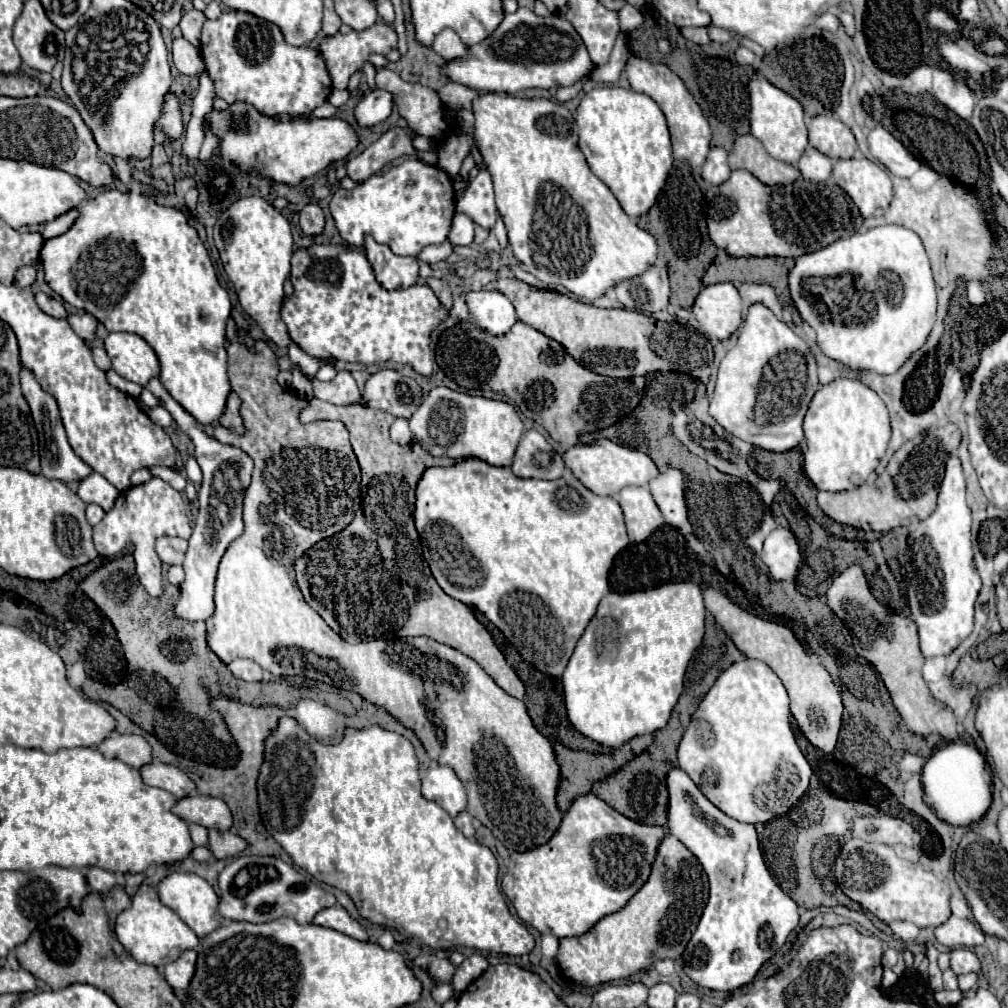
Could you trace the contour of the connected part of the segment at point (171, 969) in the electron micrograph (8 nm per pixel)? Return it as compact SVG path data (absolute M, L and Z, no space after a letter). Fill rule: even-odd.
M185 950L175 962L169 962L161 968L161 976L173 990L187 990L189 978L193 978L193 966L197 960L197 950Z

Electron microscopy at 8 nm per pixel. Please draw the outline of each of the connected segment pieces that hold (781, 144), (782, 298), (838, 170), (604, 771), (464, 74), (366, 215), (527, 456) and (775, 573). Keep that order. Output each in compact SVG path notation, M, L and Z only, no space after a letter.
M753 78L749 82L749 96L751 96L751 134L765 146L765 150L781 162L797 164L805 148L809 146L807 128L805 128L805 114L801 104L795 98L789 98L783 90L777 90L773 84L765 82L763 78Z
M719 250L717 258L703 276L703 286L719 282L755 282L773 286L779 302L785 308L793 308L787 286L789 264L785 258L733 258Z
M863 156L837 160L833 164L833 180L851 196L863 218L873 216L877 208L887 208L893 200L887 170Z
M641 736L639 738L639 752L635 752L637 748L637 742L629 742L625 744L623 748L615 750L615 754L589 754L589 752L581 752L581 750L571 750L563 744L555 744L555 754L557 754L557 762L561 766L561 786L559 786L559 792L557 792L557 806L559 810L565 814L571 806L571 802L583 794L589 794L591 792L591 786L593 782L597 780L603 780L607 778L609 774L617 772L621 766L625 766L629 760L633 760L635 756L639 756L641 752L647 750L647 746L653 742L653 736Z
M529 8L505 14L499 28L485 42L469 48L467 58L461 62L447 62L443 68L453 82L465 84L479 92L487 90L497 94L515 94L527 88L555 90L559 86L573 86L591 70L593 64L589 62L589 52L573 26L557 14L541 18Z
M417 158L399 162L383 174L373 174L355 190L339 188L329 204L341 238L363 248L365 236L387 244L399 256L417 256L425 246L445 242L455 212L455 194L449 174L439 166L423 164Z
M529 430L515 454L513 474L519 478L539 478L539 480L557 480L563 476L565 464L563 458L553 450L553 446L535 430Z
M777 526L763 544L761 560L769 568L769 576L773 580L793 580L803 560L793 532Z

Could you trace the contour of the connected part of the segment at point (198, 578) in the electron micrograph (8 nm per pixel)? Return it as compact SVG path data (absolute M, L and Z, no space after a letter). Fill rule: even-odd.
M115 370L107 372L107 380L113 386L125 394L137 398L142 390L151 390L157 400L161 402L163 408L167 408L173 416L173 420L179 424L179 428L191 436L195 444L195 460L199 462L203 470L203 484L199 490L199 514L197 522L193 528L193 534L189 538L189 550L183 560L183 570L185 570L185 580L179 586L179 600L173 606L175 618L187 620L187 622L199 622L207 620L215 612L213 604L213 586L215 586L215 576L217 576L217 566L227 550L227 546L243 534L243 520L241 520L241 508L243 508L243 494L251 482L251 472L253 472L253 460L243 452L233 446L221 446L215 438L209 438L201 426L195 422L195 418L185 412L173 398L171 394L163 388L159 378L151 378L147 386L141 386L134 382L129 382L121 378Z

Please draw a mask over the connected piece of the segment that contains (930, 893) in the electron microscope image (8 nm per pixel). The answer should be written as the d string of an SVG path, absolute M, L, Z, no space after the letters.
M849 840L837 858L835 878L839 888L853 902L859 902L885 924L891 924L893 920L907 920L919 928L937 928L951 916L949 886L935 874L923 870L921 864L899 858L895 850L885 844Z

